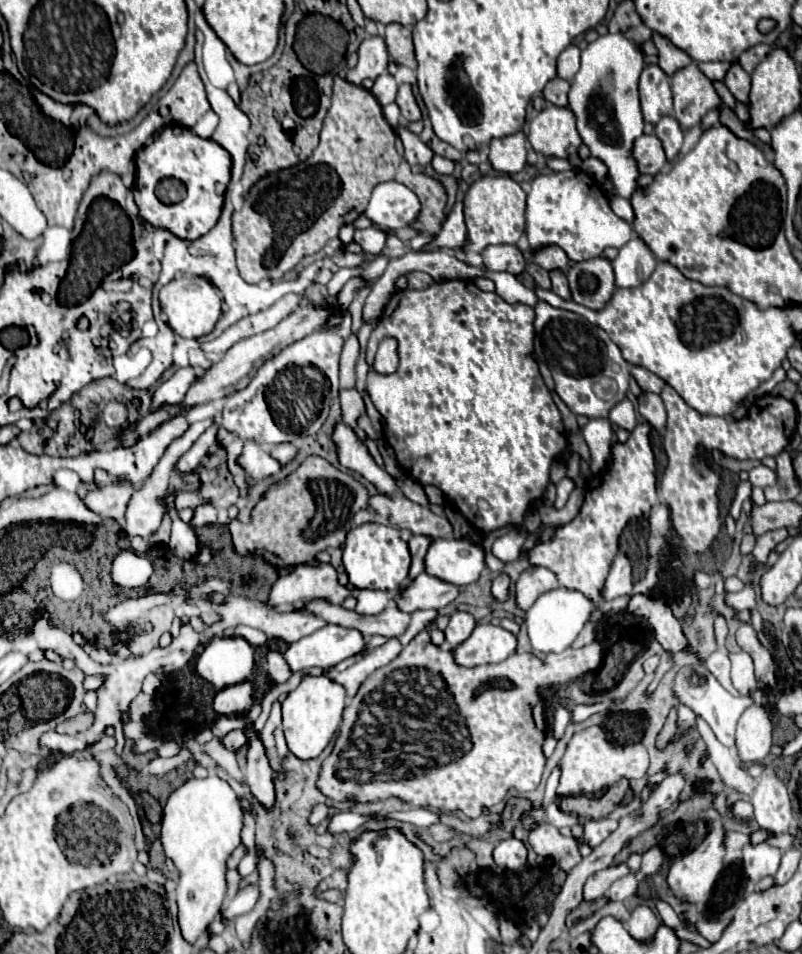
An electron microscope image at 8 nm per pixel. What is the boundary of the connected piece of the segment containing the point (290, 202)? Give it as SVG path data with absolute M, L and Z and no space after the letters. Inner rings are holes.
M334 77L332 89L332 105L312 157L296 167L260 179L244 197L242 211L232 215L238 271L250 285L268 277L278 281L306 255L318 253L330 239L338 237L342 225L354 223L358 215L364 213L372 189L382 181L398 181L418 195L422 209L412 223L418 233L434 235L446 219L444 207L448 195L444 185L426 173L412 173L406 159L398 155L394 129L384 119L376 97L370 91L364 91L364 87L352 85L342 77ZM334 173L342 185L336 199Z

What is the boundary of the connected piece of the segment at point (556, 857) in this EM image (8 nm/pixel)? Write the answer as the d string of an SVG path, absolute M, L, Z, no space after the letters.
M542 823L530 831L530 847L536 855L551 857L561 869L570 869L581 861L579 847L574 837L564 837L552 823Z

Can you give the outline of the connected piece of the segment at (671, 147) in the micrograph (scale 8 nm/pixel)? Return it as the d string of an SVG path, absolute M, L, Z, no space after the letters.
M672 115L662 117L662 119L656 123L654 131L656 131L656 135L660 137L660 141L662 141L662 145L664 145L666 157L668 157L668 159L674 159L674 157L678 155L680 147L682 147L682 137L684 137L682 127L680 127L680 123L676 121L676 117L672 117Z

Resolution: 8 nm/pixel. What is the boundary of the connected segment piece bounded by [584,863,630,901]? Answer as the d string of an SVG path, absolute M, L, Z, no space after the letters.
M626 863L610 865L610 867L594 873L594 875L586 881L586 885L584 885L584 899L586 899L586 901L592 901L592 899L602 897L616 879L620 879L620 877L624 877L624 875L628 875L628 873L630 873L630 867L628 867Z

